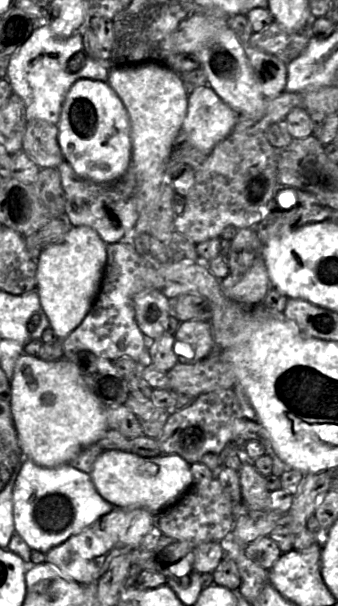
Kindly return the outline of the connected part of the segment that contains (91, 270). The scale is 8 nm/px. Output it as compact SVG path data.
M73 226L58 242L44 247L37 261L40 304L60 340L84 320L100 291L107 264L107 243L88 226Z

